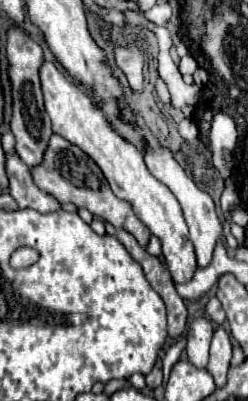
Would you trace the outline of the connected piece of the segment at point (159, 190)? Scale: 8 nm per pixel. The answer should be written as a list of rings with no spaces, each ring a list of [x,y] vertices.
[[[45,62],[39,72],[44,98],[45,111],[49,115],[52,131],[67,138],[71,144],[79,146],[85,154],[89,154],[97,166],[103,170],[113,194],[125,202],[129,202],[139,216],[139,220],[149,228],[149,232],[159,238],[163,248],[163,260],[167,270],[171,272],[175,282],[189,282],[197,270],[195,250],[189,242],[187,224],[183,220],[181,206],[171,190],[161,184],[145,166],[143,156],[133,148],[133,144],[125,142],[111,126],[111,116],[105,108],[95,108],[93,98],[79,86],[67,80],[55,64]]]

